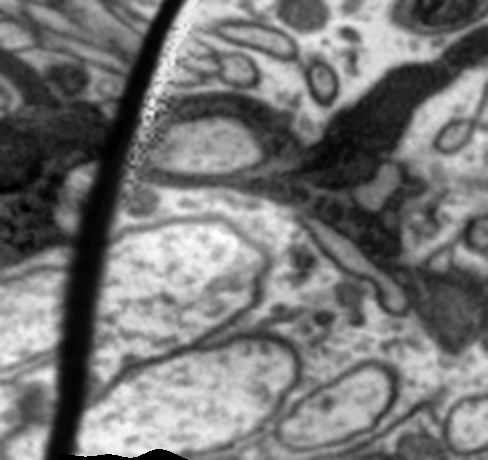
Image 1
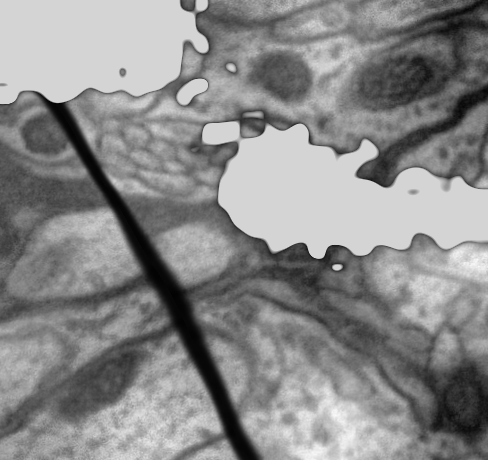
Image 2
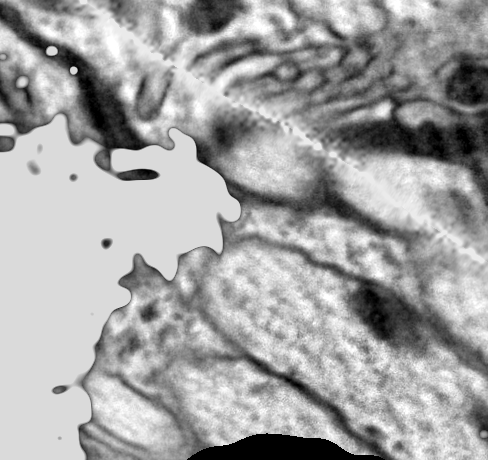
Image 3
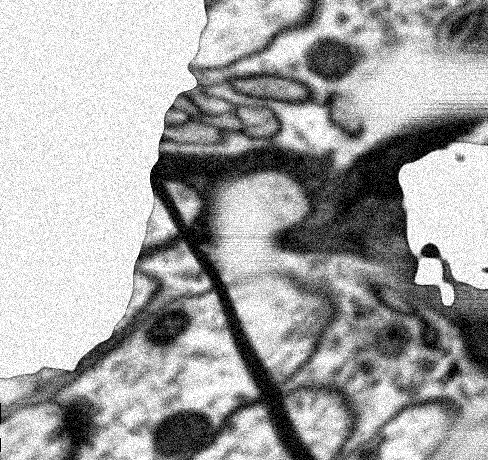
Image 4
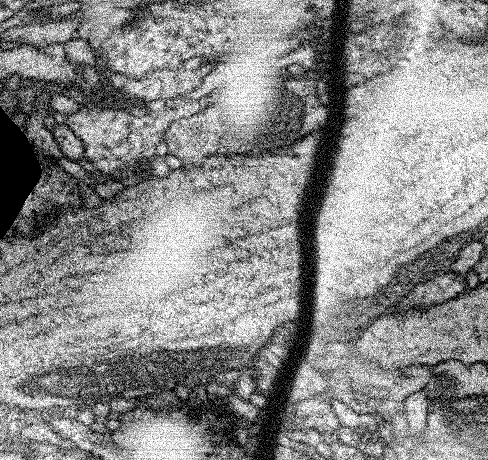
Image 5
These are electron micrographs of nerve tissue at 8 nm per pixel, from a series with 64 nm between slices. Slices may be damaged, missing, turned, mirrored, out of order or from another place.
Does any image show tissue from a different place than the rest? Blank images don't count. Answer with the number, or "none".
5

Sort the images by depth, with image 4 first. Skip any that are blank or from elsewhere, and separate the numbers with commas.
4, 1, 3, 2

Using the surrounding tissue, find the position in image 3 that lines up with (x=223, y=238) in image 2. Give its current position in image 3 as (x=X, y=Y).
(x=241, y=151)

